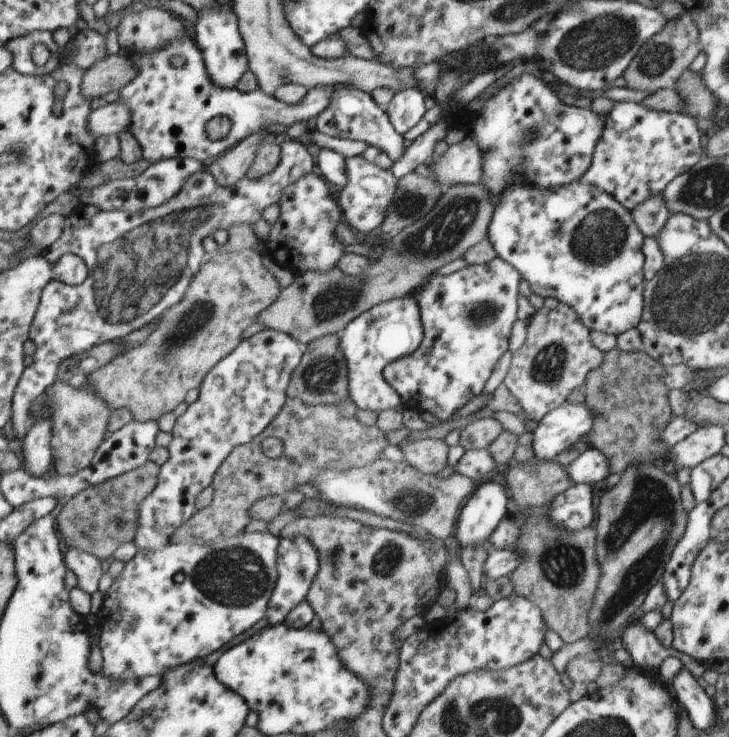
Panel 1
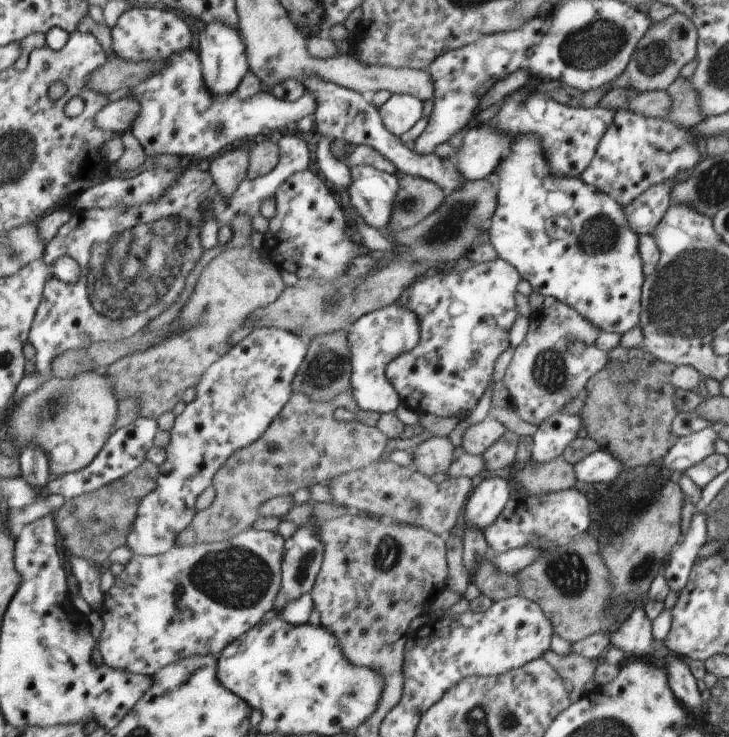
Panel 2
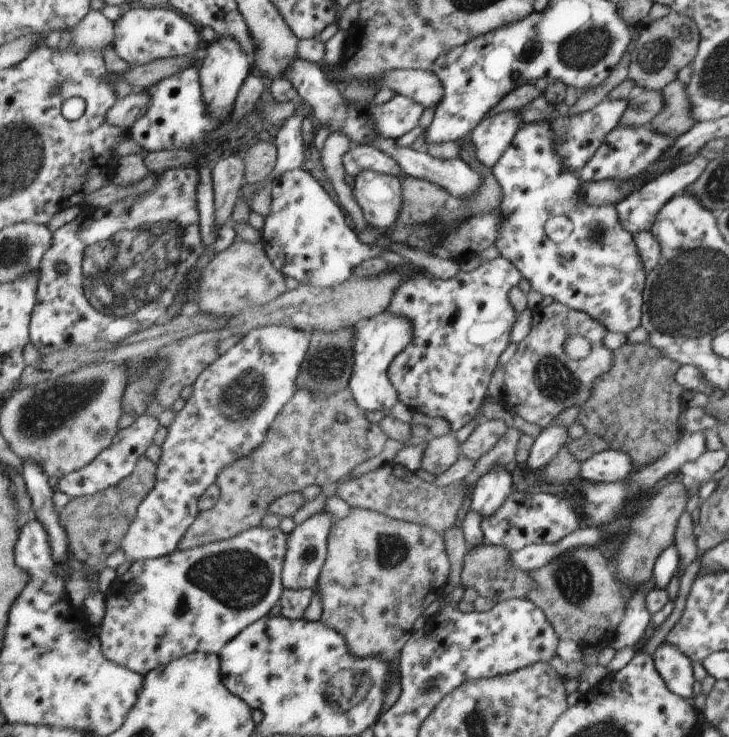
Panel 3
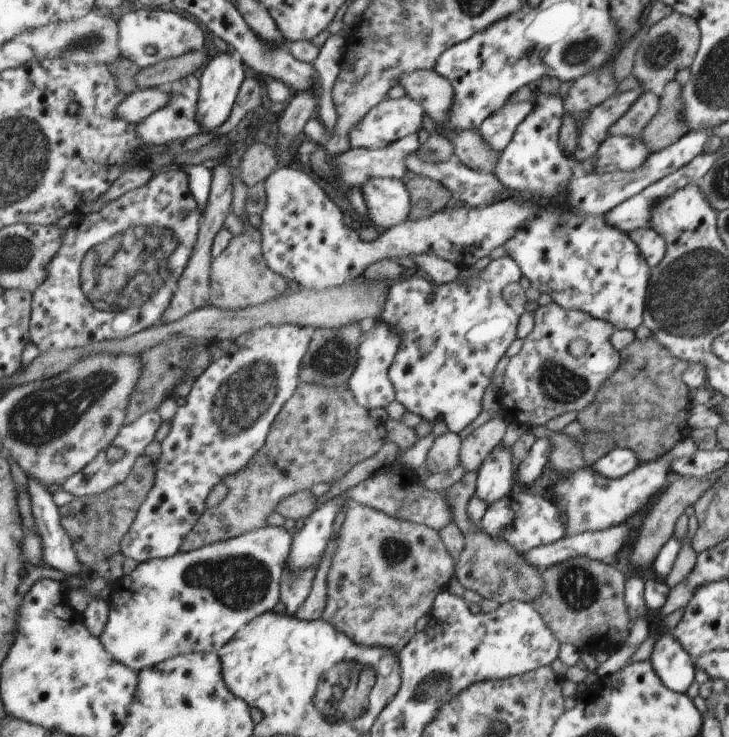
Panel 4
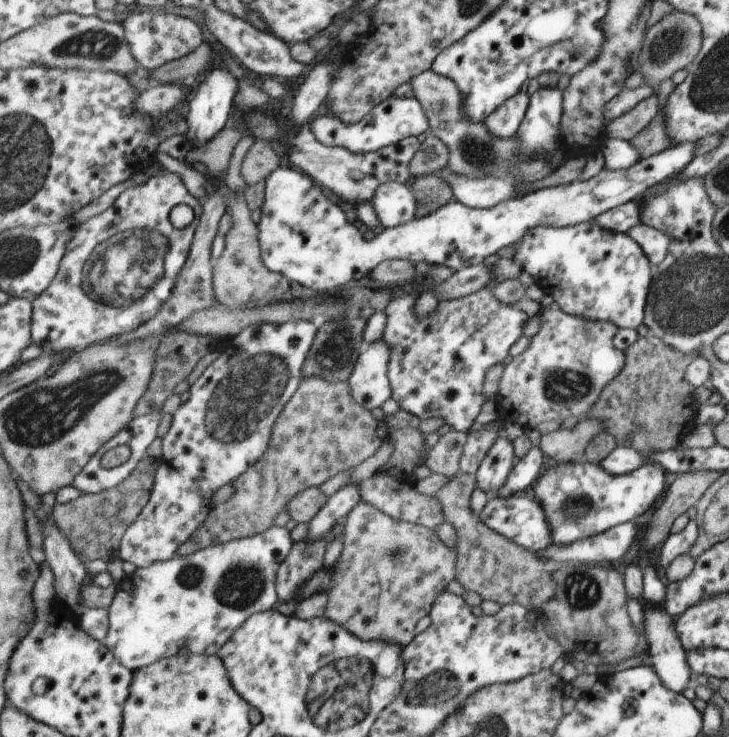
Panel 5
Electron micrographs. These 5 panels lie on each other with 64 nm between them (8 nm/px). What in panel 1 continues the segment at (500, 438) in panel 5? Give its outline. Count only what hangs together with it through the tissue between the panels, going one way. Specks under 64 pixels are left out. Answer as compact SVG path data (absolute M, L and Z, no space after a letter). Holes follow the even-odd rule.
M495 481L480 482L480 488L471 496L471 499L468 500L460 515L456 536L460 551L464 547L473 547L476 545L485 545L489 547L490 533L507 513L507 504L509 500L508 488L504 485Z

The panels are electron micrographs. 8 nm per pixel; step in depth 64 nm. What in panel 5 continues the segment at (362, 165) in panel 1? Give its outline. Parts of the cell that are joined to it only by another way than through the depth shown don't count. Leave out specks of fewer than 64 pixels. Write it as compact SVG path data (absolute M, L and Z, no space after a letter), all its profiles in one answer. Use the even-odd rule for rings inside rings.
M399 182L382 184L370 202L384 229L410 223L418 212L414 192Z

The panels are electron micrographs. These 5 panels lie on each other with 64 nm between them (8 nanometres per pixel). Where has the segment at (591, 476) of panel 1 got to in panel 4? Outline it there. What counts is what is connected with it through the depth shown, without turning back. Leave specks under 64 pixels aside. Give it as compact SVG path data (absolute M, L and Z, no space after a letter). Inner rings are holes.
M615 446L610 453L590 466L602 476L617 479L634 471L640 464L634 451Z

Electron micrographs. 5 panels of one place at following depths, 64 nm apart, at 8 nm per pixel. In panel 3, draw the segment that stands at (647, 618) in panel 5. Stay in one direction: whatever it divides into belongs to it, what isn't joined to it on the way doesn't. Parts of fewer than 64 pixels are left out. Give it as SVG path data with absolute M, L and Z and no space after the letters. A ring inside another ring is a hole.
M663 642L651 654L659 675L666 681L672 692L685 699L693 700L694 673L691 658L686 656L676 645Z

